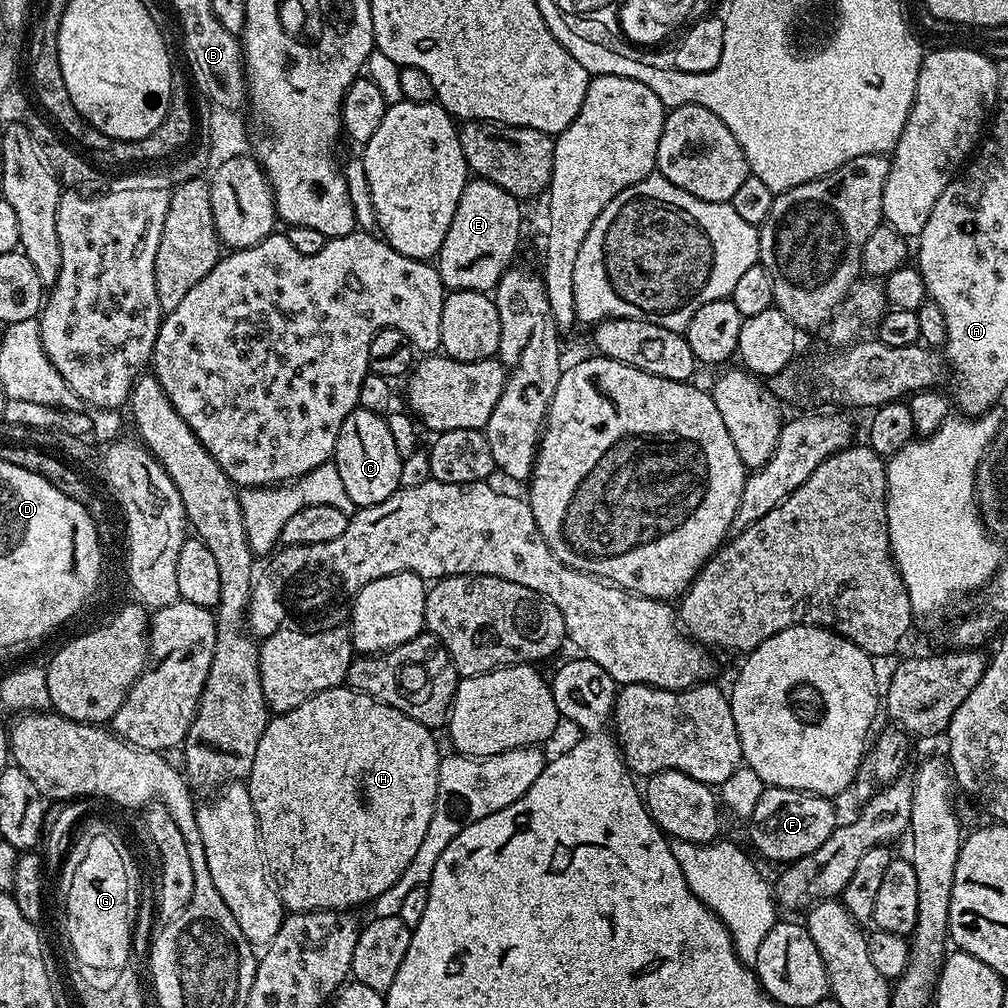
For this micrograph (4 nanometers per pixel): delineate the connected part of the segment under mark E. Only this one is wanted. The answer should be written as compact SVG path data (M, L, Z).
M479 178L469 179L462 190L462 198L458 198L458 210L454 210L454 222L450 222L450 230L446 230L446 238L438 253L438 267L445 289L474 290L491 293L496 283L502 278L507 268L513 267L516 247L520 244L520 208L521 201L512 196L502 186L494 186L494 182Z

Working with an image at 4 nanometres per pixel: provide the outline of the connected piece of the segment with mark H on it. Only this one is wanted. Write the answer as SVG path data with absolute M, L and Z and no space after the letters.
M347 686L322 690L302 702L302 706L273 715L269 719L258 742L258 754L254 754L254 766L247 774L246 783L260 827L260 846L264 849L264 863L276 893L289 913L352 910L355 909L355 904L367 905L376 900L378 894L390 890L390 886L394 886L394 882L402 878L402 870L410 866L418 846L422 846L422 838L426 838L426 826L430 826L430 818L434 814L442 749L436 745L432 736L435 736L433 729L402 714L402 710L394 710L394 706L386 706L373 696L355 692Z

